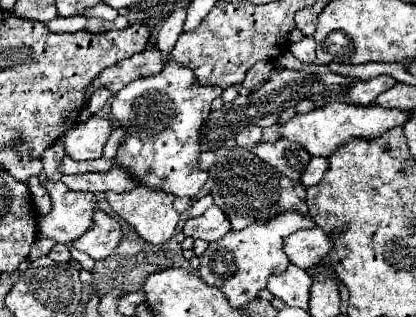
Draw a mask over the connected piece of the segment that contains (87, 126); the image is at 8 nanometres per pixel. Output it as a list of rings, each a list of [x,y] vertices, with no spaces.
[[[90,117],[84,123],[74,125],[66,135],[62,135],[64,153],[70,155],[74,161],[82,159],[98,159],[102,157],[104,143],[112,133],[112,121],[102,117]]]

